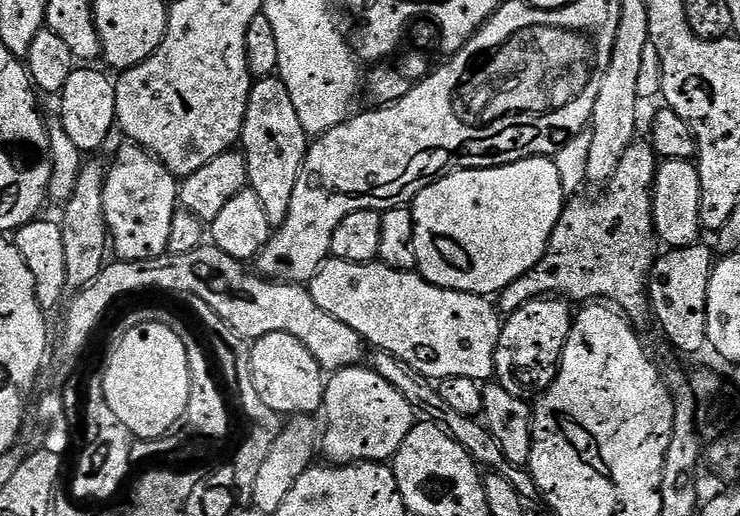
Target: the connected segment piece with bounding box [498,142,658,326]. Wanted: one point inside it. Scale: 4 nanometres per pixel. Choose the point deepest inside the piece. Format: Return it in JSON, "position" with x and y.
{"position":[602,250]}

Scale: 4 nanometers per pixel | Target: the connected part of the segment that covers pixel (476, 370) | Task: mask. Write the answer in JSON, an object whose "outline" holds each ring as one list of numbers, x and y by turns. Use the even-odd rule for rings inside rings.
{"outline":[[335,258,325,260,316,271,310,291,314,302,318,302,326,314,334,314,338,322,346,322,346,326,350,326,350,330,357,332,373,349,397,356,406,362,406,366,414,366,414,370,428,377,429,381,449,380,452,376,481,382,493,379,496,370,494,350,498,346,502,316,497,305,487,296,440,288,424,279,419,271,396,272,379,262,355,264]]}

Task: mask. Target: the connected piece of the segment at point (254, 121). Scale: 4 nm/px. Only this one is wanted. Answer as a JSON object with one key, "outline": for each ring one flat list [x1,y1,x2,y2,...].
{"outline":[[278,76,257,79,247,98,240,146,247,162,249,189,257,194,273,228,279,227,289,213,294,185,309,143,285,84]]}

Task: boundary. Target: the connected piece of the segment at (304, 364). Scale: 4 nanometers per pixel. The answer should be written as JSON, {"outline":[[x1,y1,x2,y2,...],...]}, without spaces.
{"outline":[[285,332,266,334,251,345,251,351,250,370,254,386,270,410,280,413,284,418,295,418,312,416,323,409,325,369,321,368,314,354,310,354,310,350,298,342,298,338]]}

